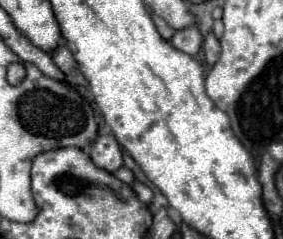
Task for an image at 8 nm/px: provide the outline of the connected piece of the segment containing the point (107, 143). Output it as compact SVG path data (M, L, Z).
M99 135L93 141L89 155L97 167L103 167L105 171L111 171L111 173L115 173L123 165L121 145L115 141L113 135Z

